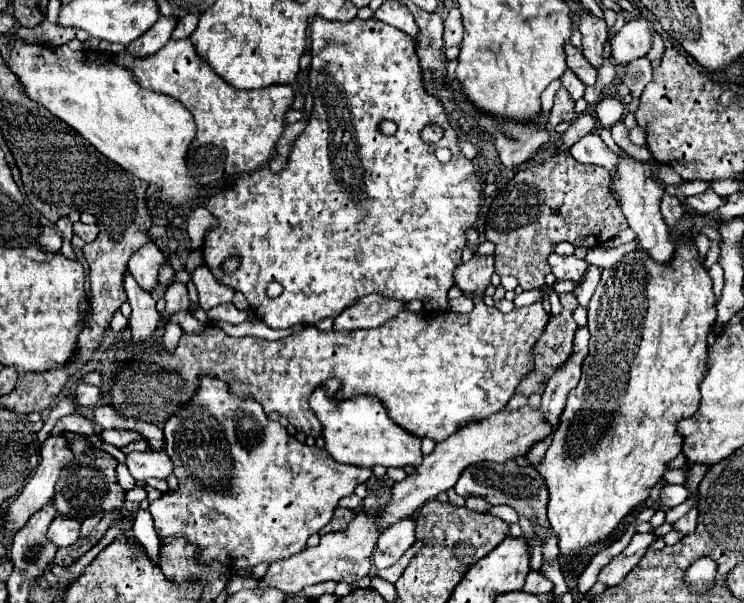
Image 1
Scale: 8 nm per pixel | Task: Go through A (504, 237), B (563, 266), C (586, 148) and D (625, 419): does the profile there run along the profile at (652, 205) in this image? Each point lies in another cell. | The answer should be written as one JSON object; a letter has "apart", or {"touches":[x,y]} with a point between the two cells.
{"A":{"touches":[623,215]},"B":"apart","C":{"touches":[615,168]},"D":{"touches":[658,261]}}

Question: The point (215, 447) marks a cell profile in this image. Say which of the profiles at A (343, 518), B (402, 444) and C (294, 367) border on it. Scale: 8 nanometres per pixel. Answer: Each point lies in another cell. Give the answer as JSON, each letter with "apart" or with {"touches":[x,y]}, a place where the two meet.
{"A":{"touches":[329,520]},"B":{"touches":[345,463]},"C":{"touches":[228,390]}}

